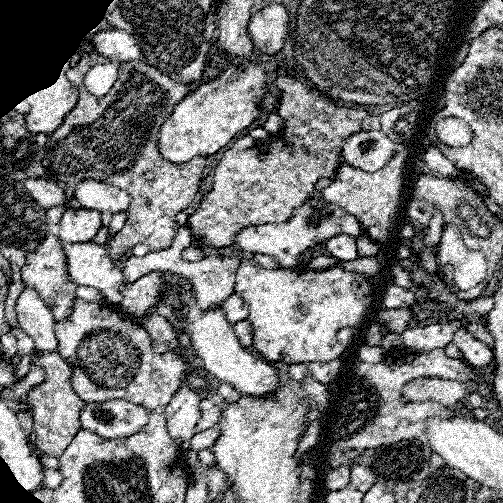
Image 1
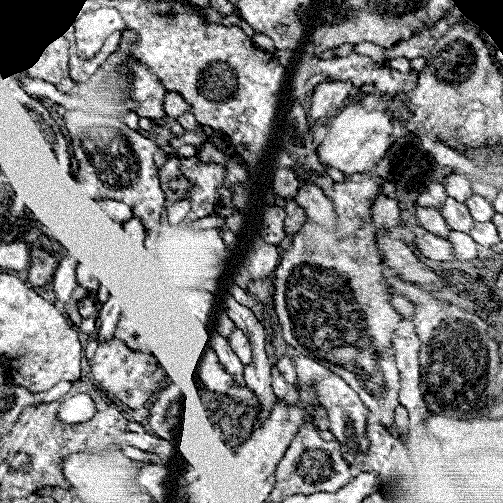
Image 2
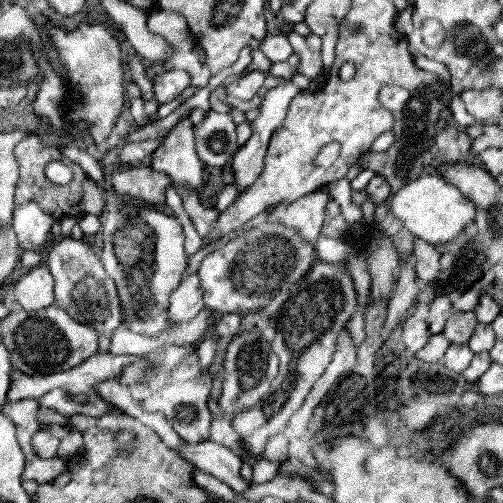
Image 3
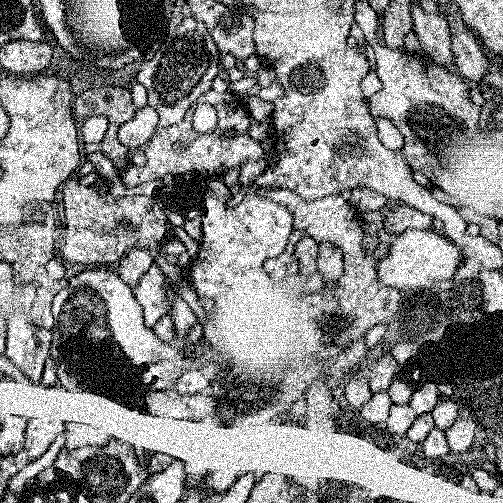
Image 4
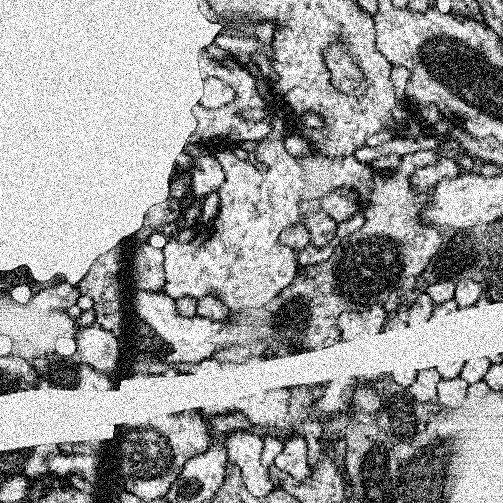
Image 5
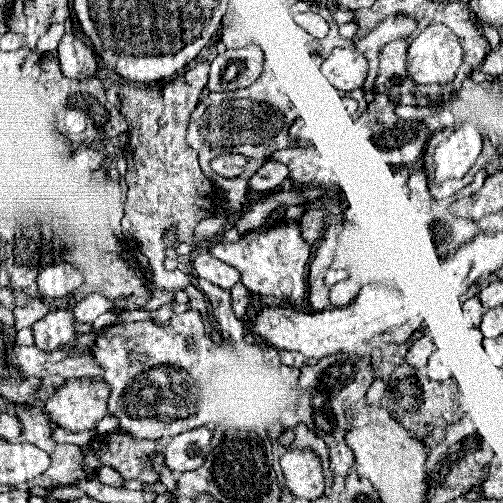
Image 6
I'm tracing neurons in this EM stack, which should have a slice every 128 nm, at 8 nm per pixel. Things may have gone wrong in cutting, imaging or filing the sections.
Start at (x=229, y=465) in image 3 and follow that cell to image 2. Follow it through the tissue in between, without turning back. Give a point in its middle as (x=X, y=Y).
(x=343, y=501)

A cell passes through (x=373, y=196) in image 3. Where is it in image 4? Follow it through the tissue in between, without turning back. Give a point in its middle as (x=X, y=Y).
(x=307, y=251)

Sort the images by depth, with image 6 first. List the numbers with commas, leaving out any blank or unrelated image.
6, 1, 5, 4, 2, 3

